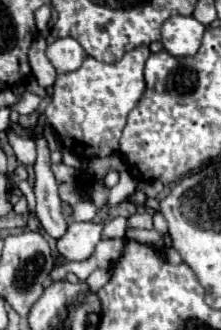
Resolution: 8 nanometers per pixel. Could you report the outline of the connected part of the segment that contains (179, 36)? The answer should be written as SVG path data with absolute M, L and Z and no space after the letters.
M173 16L161 28L163 48L171 56L191 56L199 50L205 26L193 16Z

